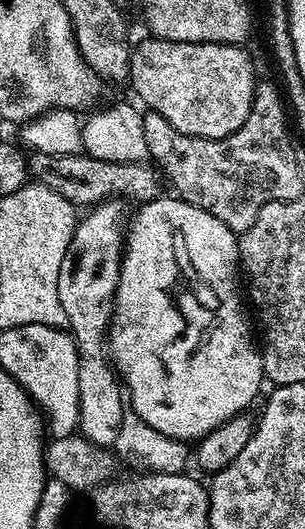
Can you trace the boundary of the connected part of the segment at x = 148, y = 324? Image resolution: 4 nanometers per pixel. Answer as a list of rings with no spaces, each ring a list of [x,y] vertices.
[[[163,195],[155,201],[147,201],[137,206],[138,214],[131,216],[124,234],[122,266],[118,276],[118,286],[114,292],[114,313],[110,316],[108,334],[108,357],[116,370],[125,392],[128,394],[129,408],[137,414],[148,427],[160,431],[160,435],[170,437],[183,443],[197,443],[207,437],[220,423],[237,417],[239,413],[249,410],[258,388],[264,385],[262,371],[262,350],[259,342],[254,342],[254,333],[242,314],[242,297],[238,294],[238,277],[240,281],[240,262],[238,259],[239,234],[232,232],[227,225],[220,223],[216,215],[208,215],[200,207],[183,201],[177,195]]]

